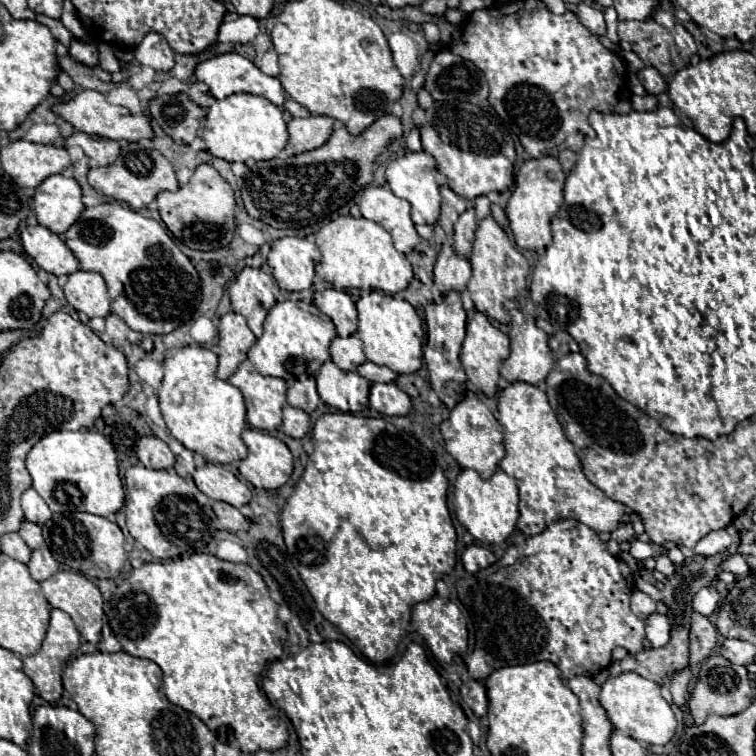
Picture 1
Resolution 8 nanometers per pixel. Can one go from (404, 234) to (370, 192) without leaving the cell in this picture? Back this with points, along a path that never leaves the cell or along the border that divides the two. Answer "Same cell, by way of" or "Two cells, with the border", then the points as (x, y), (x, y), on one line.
Same cell, by way of (390, 201)

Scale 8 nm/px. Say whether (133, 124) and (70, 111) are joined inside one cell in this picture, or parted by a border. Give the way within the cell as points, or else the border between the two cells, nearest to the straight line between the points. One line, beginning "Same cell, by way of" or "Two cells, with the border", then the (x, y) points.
Same cell, by way of (123, 123), (99, 104)

